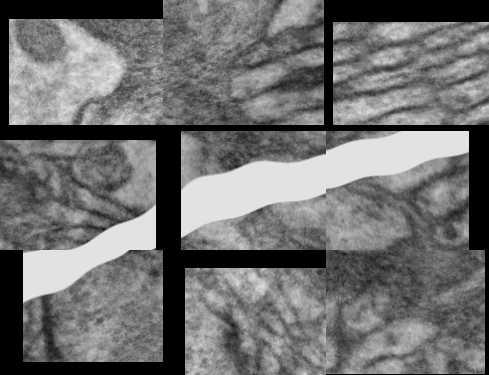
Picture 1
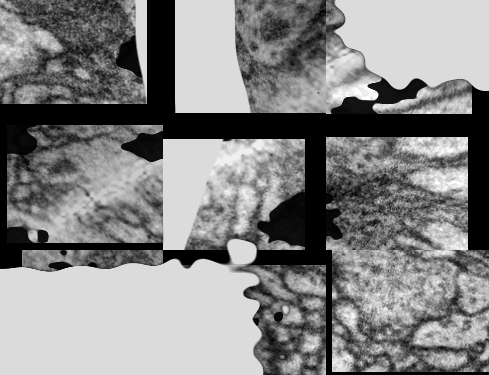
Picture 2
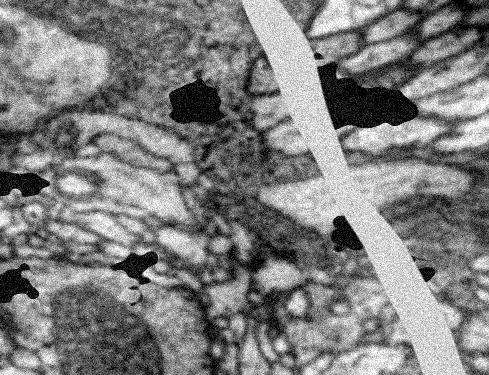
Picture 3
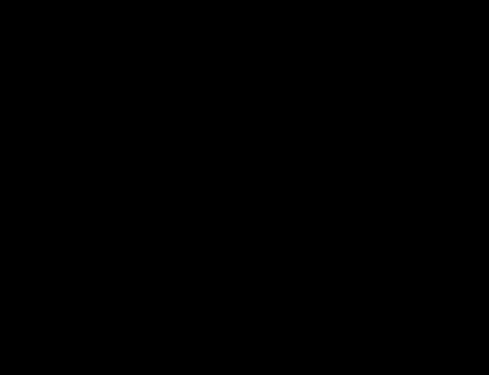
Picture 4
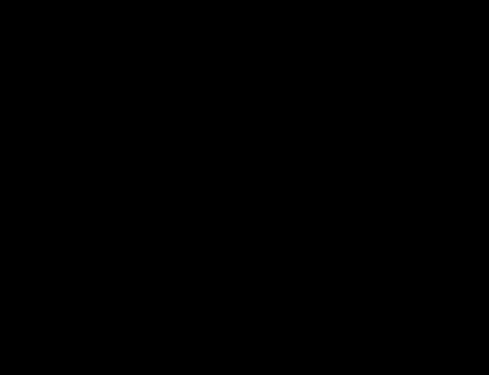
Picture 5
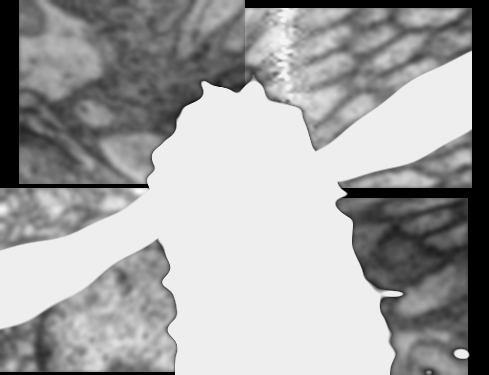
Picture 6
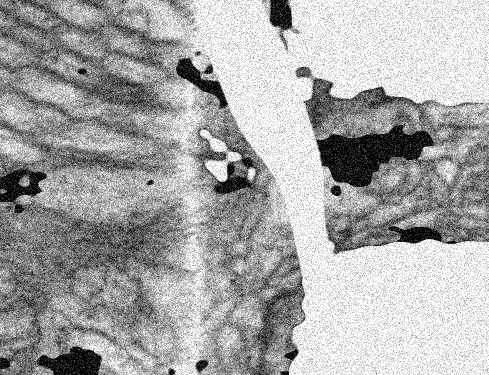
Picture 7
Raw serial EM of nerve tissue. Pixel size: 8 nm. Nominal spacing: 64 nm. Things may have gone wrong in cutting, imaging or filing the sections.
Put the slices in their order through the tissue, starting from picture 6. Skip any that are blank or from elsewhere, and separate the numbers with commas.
6, 1, 7, 3, 2

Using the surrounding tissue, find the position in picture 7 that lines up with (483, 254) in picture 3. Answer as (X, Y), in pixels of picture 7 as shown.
(6, 260)

